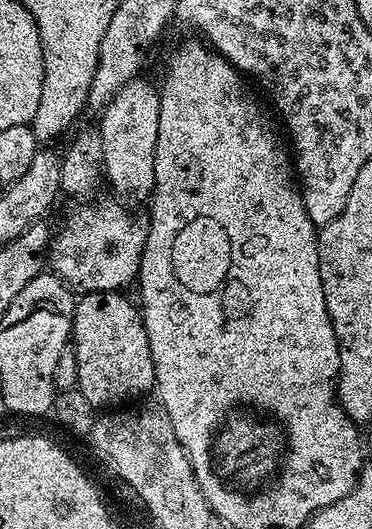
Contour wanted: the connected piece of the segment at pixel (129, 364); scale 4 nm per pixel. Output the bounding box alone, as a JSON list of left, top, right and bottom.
[72,292,155,407]

